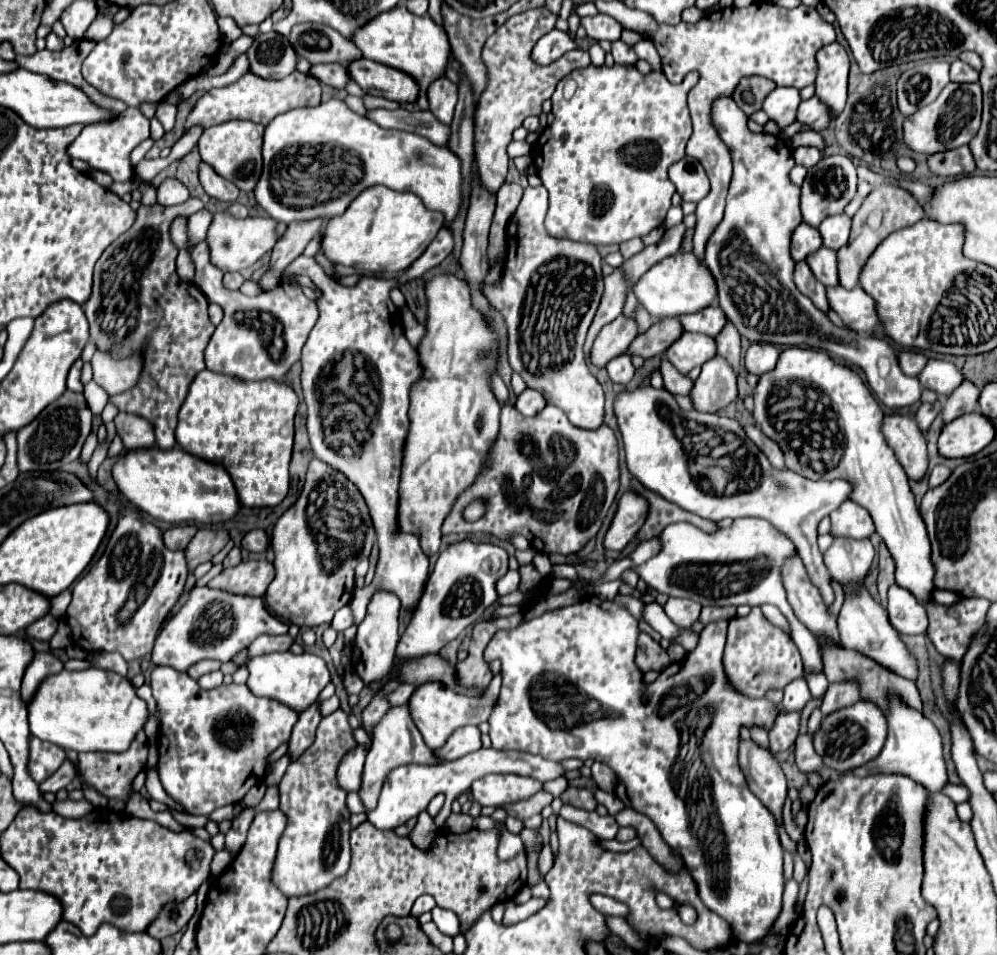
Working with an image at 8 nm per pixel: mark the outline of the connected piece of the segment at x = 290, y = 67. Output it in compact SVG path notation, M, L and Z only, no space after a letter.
M277 32L259 34L247 54L253 74L261 78L285 78L295 72L299 60L291 42Z

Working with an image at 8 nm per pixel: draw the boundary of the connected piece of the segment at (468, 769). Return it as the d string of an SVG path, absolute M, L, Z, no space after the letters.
M479 748L477 752L471 752L459 760L453 760L449 764L435 764L435 766L419 766L419 764L409 764L409 766L399 766L397 770L389 772L389 778L385 780L385 786L381 790L381 798L375 810L367 812L367 820L379 828L379 830L395 830L397 826L403 826L409 818L419 816L429 804L429 800L435 794L443 793L446 797L444 805L438 815L434 818L435 824L442 828L447 818L452 813L452 803L459 795L467 792L471 782L477 778L483 778L487 774L519 774L519 776L531 776L539 782L553 780L563 774L563 768L559 762L549 762L543 760L541 756L527 754L527 752L501 752L495 748Z

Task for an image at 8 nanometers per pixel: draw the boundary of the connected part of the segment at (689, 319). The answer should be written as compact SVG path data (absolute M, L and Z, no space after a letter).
M717 304L707 306L705 310L701 310L701 314L689 314L685 318L679 318L681 326L685 328L685 332L697 332L697 334L707 334L707 336L717 336L725 324L727 318L725 314L719 310Z

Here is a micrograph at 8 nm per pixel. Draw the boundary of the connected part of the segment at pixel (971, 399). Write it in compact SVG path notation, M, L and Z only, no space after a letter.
M965 380L961 386L957 386L957 390L953 394L949 394L943 404L943 420L951 422L951 420L959 418L961 414L975 412L979 408L979 392L981 390L969 380Z

